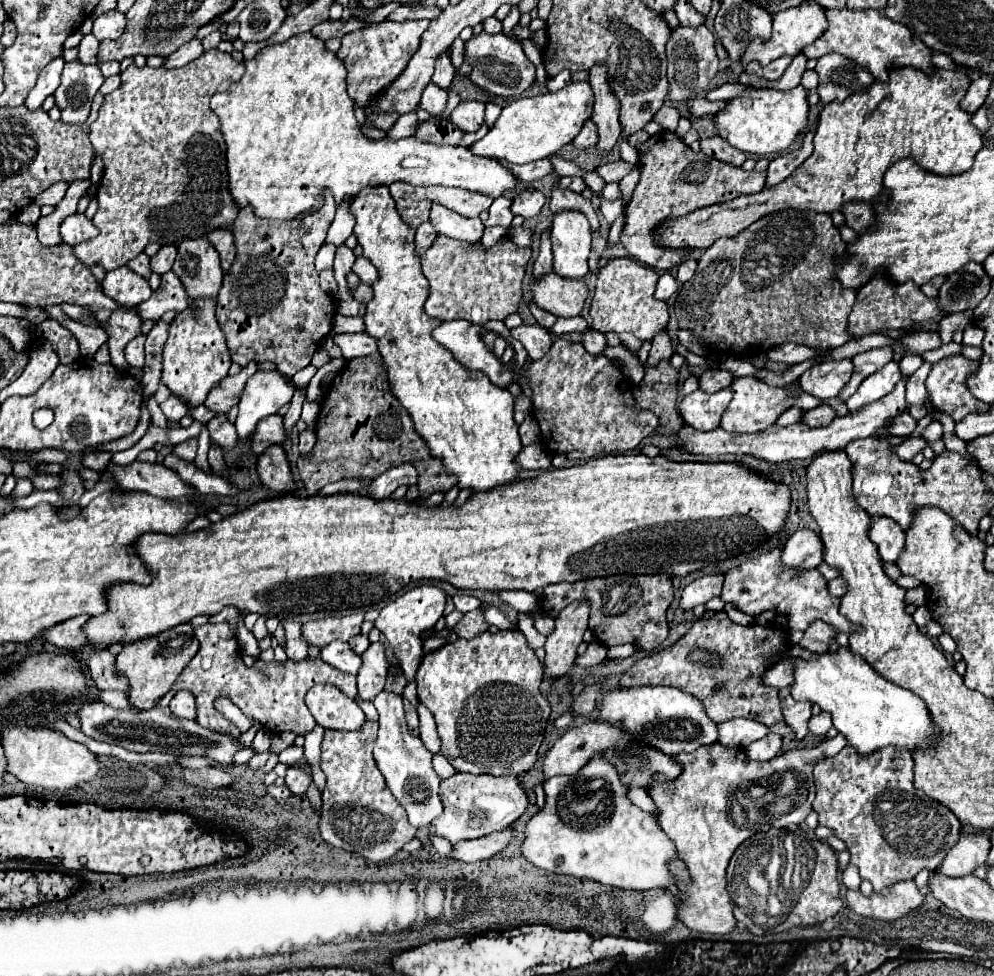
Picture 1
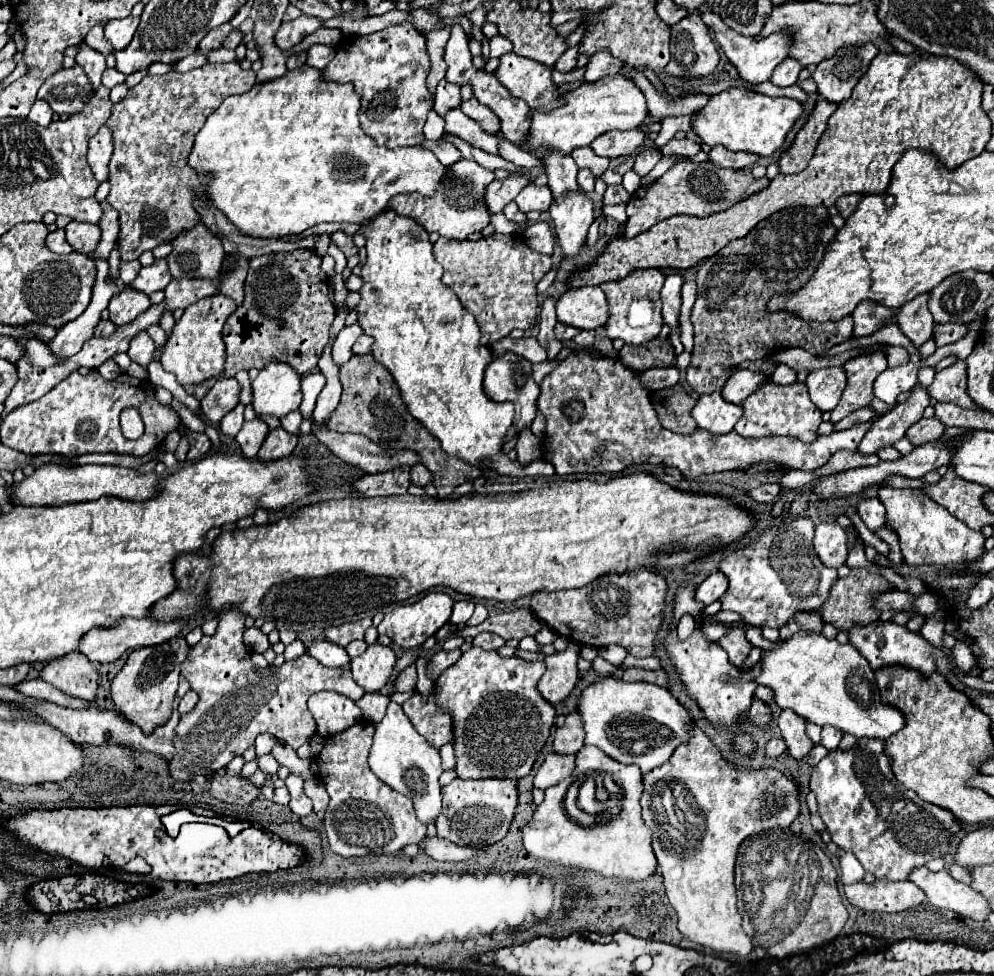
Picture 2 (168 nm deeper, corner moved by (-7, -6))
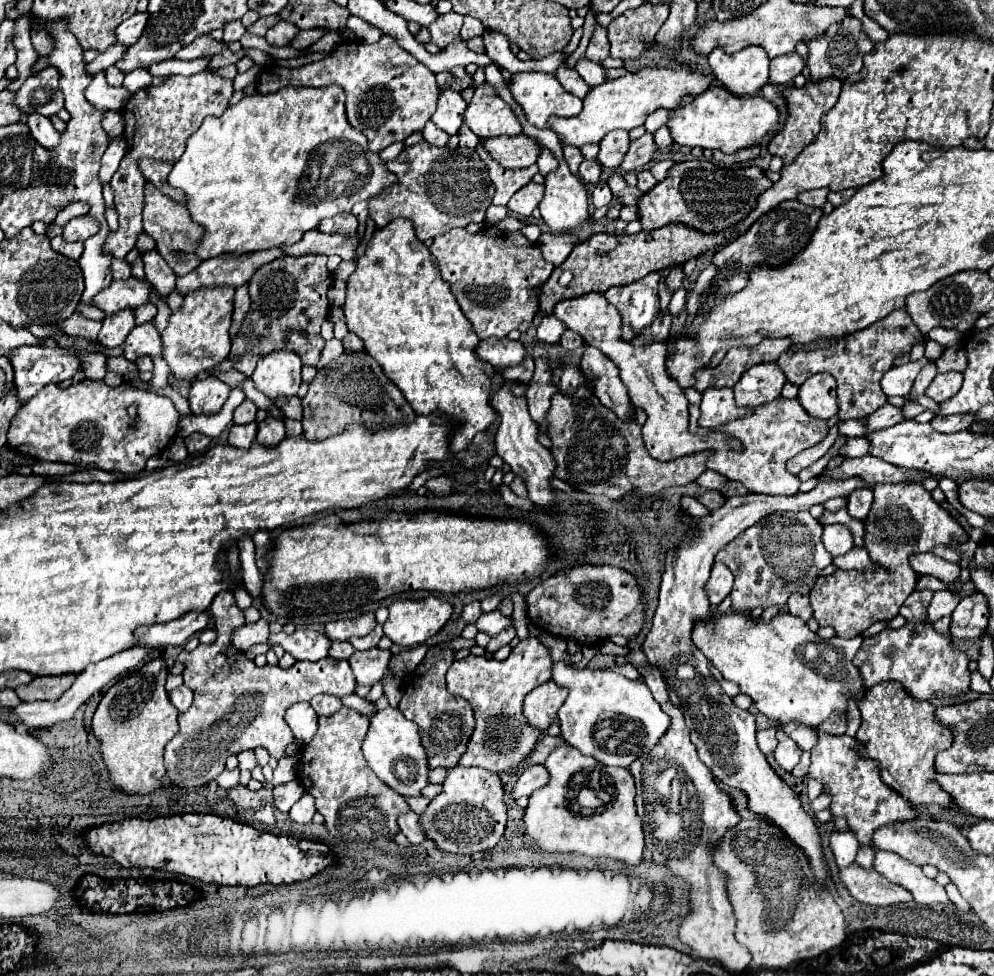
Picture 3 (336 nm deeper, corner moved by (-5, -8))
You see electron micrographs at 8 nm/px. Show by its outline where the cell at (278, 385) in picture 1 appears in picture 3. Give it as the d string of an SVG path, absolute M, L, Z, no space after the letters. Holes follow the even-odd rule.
M275 351L259 359L251 379L269 399L287 399L299 391L301 367L301 359L295 353Z

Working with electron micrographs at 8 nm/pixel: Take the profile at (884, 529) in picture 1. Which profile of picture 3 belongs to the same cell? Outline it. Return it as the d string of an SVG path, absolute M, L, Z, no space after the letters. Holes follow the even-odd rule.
M857 489L853 491L849 497L847 497L847 511L853 519L859 519L859 521L865 521L869 511L871 511L871 505L873 505L873 491L871 489Z

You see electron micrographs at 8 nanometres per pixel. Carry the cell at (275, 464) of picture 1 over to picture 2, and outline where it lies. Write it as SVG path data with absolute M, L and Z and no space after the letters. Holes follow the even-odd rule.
M277 427L277 429L271 429L271 431L269 431L269 435L267 435L265 443L261 445L257 457L259 457L261 461L283 459L283 457L287 457L287 455L293 453L295 445L297 445L297 437L291 435L291 433L287 433L285 429Z

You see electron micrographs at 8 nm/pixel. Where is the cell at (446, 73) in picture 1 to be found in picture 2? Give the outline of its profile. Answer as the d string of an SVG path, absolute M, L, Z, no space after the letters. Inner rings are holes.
M443 79L435 89L435 111L443 117L447 111L461 107L461 93L457 85L449 85L447 79Z

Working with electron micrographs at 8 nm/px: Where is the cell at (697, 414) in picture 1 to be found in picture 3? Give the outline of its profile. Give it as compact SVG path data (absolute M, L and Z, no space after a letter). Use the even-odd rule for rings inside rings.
M727 387L707 389L707 391L703 391L703 399L701 399L699 427L717 429L729 421L751 415L751 411L753 411L751 407L737 407L735 405L731 389L727 389Z

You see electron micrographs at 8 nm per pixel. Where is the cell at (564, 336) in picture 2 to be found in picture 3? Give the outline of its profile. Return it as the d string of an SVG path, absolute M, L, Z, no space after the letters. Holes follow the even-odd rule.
M545 315L537 327L537 339L543 343L557 343L565 331L565 325L555 315Z

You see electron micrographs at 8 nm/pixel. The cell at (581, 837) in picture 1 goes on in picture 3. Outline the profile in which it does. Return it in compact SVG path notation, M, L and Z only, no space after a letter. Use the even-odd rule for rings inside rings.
M557 747L545 761L545 767L551 775L549 783L537 789L529 797L525 809L525 825L529 837L545 853L579 853L587 857L603 857L625 863L627 867L637 867L643 861L643 823L637 815L635 805L635 781L629 769L623 767L605 767L593 757L583 755L575 747ZM581 785L593 787L597 797L603 801L603 811L595 815L581 817L567 807L567 801L573 799L571 791L579 791Z

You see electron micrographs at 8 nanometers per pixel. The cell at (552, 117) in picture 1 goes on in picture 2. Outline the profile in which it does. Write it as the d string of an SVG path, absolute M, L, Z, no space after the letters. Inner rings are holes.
M617 73L603 77L595 83L583 83L575 91L565 93L565 107L541 113L531 111L531 131L527 147L553 147L561 153L571 153L575 147L591 145L599 135L619 129L635 129L643 123L647 115L647 103L643 91L633 83L633 79Z

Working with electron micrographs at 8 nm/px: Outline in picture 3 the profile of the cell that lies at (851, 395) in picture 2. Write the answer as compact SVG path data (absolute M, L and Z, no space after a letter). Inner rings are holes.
M905 309L893 311L887 319L875 322L873 325L857 331L845 339L839 341L835 347L819 347L811 351L797 351L791 353L787 349L779 359L777 365L783 369L787 379L795 385L801 385L803 379L827 371L837 381L837 401L839 421L847 419L863 419L863 415L869 415L871 411L877 411L887 403L887 395L881 391L881 377L885 371L891 369L893 359L898 354L909 353L913 343L917 339L917 327L911 323L911 317Z

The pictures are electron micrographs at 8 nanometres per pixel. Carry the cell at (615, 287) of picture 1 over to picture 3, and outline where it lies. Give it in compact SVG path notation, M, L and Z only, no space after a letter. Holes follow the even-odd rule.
M649 273L647 277L623 285L623 287L611 287L605 291L605 297L611 305L617 307L621 315L627 315L625 321L629 327L639 335L643 329L651 327L655 321L655 315L659 315L659 303L653 289L659 289L659 273Z

